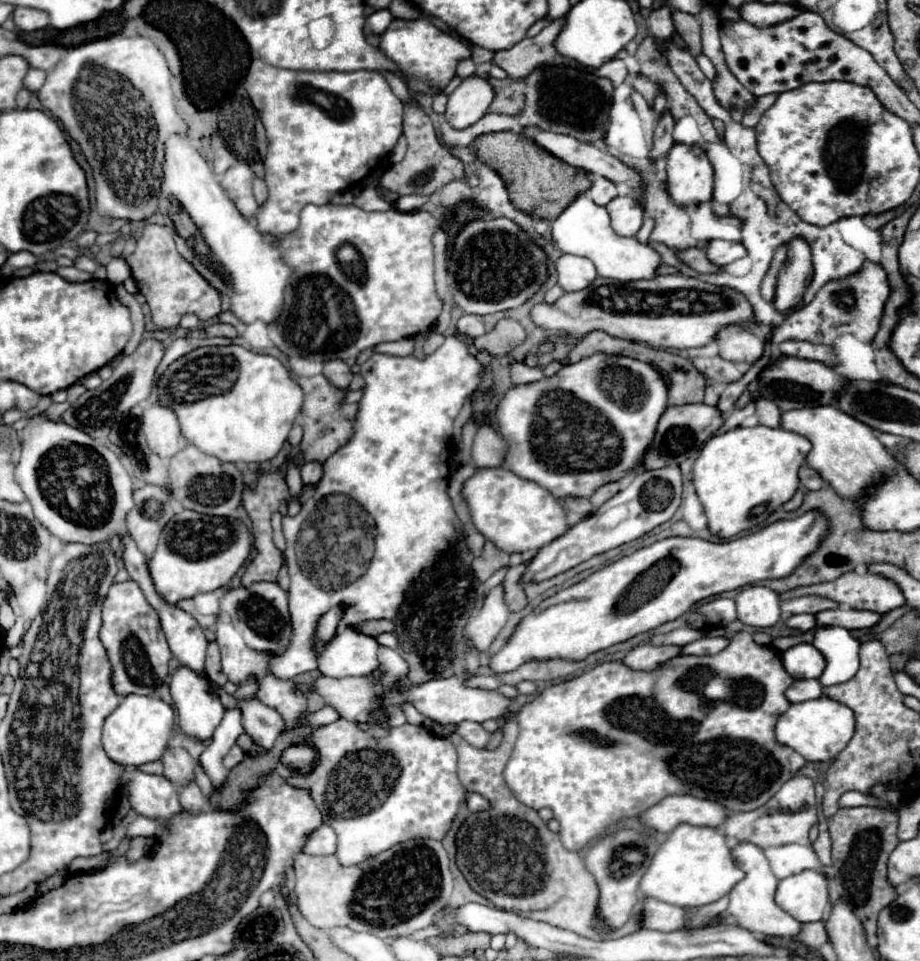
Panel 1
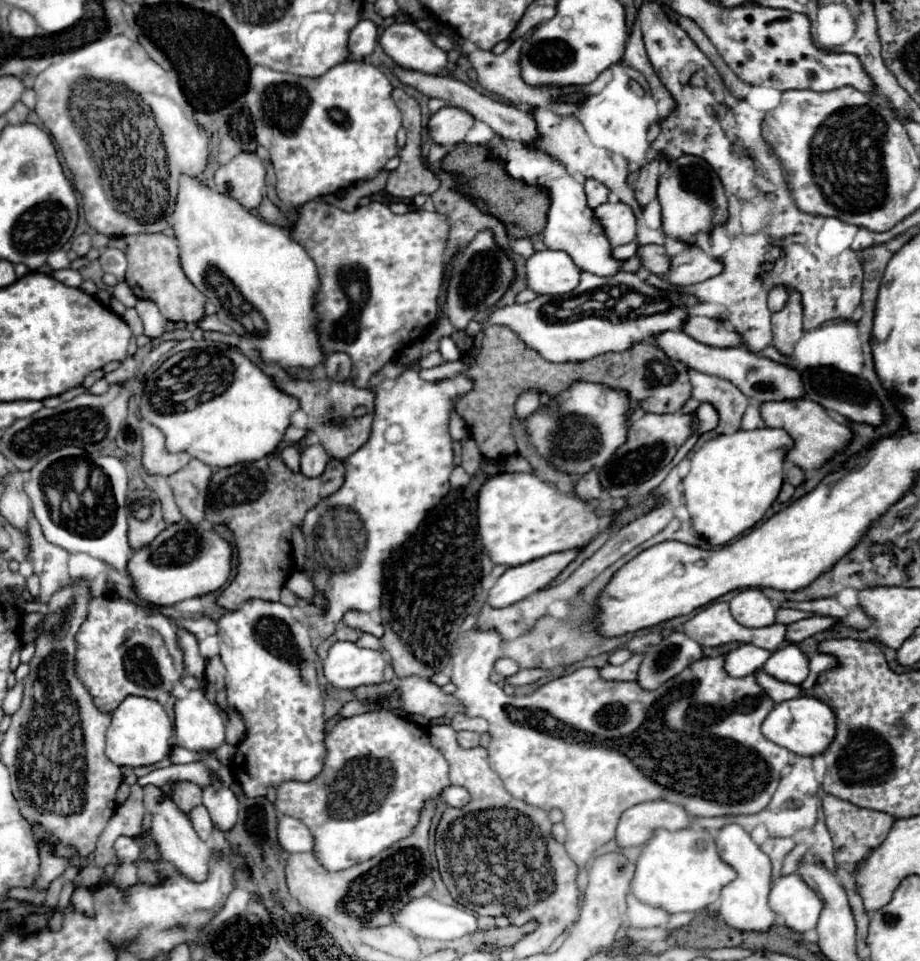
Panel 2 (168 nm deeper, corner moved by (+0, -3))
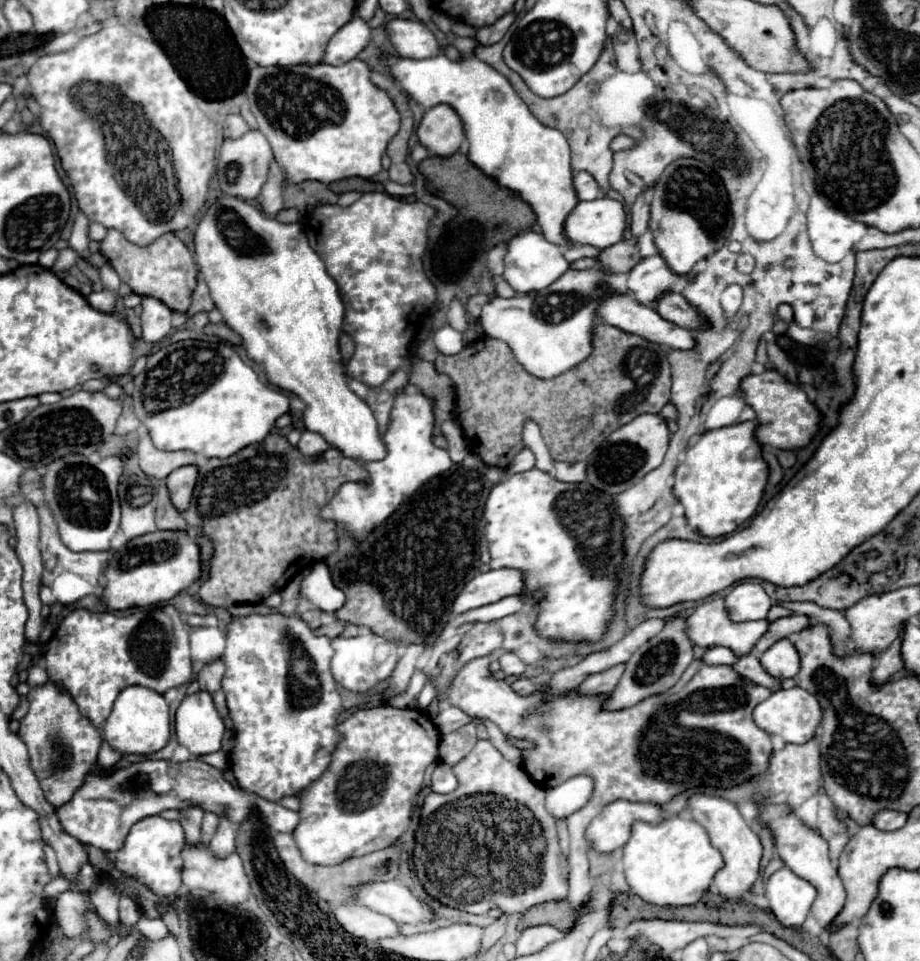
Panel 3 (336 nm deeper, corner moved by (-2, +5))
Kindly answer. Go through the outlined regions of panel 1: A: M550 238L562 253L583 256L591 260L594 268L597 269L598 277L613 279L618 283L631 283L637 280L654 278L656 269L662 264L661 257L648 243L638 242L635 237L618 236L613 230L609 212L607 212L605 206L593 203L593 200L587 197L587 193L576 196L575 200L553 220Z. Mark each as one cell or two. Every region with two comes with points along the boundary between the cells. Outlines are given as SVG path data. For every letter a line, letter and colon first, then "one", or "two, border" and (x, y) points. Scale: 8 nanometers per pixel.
A: one

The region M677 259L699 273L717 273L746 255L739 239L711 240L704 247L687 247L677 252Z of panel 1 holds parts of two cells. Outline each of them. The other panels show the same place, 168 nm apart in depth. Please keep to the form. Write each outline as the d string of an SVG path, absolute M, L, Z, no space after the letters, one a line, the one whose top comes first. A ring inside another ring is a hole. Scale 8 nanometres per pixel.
M739 239L728 240L711 240L704 246L706 260L714 267L725 268L746 255L746 248L740 244Z
M687 247L677 252L677 259L683 264L687 264L688 268L699 273L717 273L720 267L714 267L713 264L706 260L704 247Z

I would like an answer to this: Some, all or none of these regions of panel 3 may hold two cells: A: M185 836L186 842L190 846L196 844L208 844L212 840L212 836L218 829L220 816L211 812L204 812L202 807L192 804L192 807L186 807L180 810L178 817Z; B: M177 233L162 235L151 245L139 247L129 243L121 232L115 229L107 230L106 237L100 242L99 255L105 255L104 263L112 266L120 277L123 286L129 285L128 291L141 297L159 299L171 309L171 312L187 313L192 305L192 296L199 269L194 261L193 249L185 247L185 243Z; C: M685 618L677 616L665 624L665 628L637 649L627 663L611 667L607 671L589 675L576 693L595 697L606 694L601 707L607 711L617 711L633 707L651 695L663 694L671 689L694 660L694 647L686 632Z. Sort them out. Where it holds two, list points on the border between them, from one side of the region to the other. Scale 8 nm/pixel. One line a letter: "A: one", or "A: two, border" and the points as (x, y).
A: two, border (204, 812), (199, 832), (201, 841)
B: one
C: two, border (624, 663), (624, 668), (616, 684), (606, 694)

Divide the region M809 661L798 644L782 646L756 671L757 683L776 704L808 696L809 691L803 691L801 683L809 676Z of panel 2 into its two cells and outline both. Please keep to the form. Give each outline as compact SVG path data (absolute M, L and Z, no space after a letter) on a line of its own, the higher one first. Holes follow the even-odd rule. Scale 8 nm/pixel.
M788 644L772 652L762 668L779 681L801 686L809 676L809 661L798 644Z
M762 668L756 671L757 683L761 685L762 691L771 698L774 703L783 703L789 699L798 699L809 695L809 691L803 691L800 685L795 685L768 675Z

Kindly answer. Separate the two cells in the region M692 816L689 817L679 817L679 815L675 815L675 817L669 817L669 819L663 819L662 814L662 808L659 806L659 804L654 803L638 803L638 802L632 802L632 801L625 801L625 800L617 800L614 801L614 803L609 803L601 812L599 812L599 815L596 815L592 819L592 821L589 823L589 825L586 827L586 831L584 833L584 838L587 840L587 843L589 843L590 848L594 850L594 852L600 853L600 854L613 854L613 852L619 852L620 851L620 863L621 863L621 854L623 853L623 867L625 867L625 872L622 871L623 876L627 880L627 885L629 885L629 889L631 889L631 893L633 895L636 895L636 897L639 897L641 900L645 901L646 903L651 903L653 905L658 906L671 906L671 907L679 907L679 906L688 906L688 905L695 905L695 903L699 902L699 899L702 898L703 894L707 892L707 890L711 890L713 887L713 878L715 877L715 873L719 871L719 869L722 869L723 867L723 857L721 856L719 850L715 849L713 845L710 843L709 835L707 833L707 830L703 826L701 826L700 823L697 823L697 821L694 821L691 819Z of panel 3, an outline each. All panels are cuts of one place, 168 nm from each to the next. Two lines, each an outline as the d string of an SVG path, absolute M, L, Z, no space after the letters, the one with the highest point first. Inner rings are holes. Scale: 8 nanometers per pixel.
M617 800L609 803L599 815L596 815L586 827L584 838L594 852L600 854L613 854L619 852L630 839L631 825L635 822L657 824L663 821L662 808L659 804L638 803L625 800Z
M675 815L657 824L632 823L630 839L620 851L620 863L623 853L625 872L622 871L622 874L633 895L653 905L679 907L695 905L707 890L712 889L715 873L723 867L723 857L719 850L711 845L707 830L691 817Z

